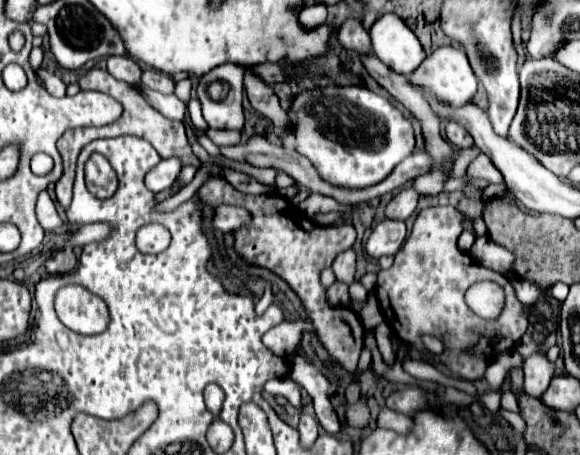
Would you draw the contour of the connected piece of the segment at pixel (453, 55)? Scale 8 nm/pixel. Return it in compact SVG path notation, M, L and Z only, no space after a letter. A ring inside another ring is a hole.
M442 46L436 48L412 74L410 74L410 82L414 82L414 86L426 86L426 90L430 90L430 94L438 94L438 98L442 98L442 102L450 102L450 106L464 106L466 102L470 102L470 98L474 98L478 82L476 76L468 64L468 58L464 54L464 50L454 48L454 46Z

